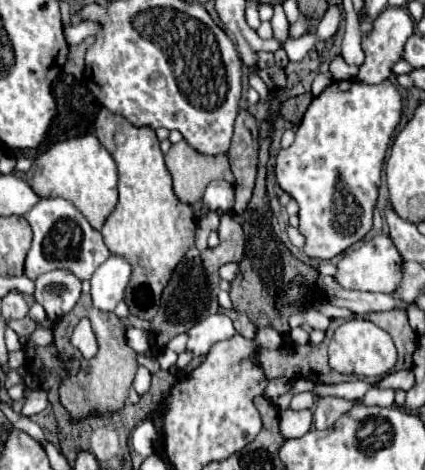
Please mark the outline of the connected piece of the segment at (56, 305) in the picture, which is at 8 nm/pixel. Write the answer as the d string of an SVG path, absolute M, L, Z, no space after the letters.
M53 270L37 278L35 300L45 308L51 320L71 312L81 296L81 282L67 270Z

